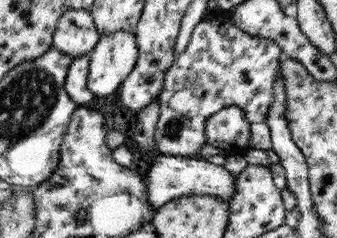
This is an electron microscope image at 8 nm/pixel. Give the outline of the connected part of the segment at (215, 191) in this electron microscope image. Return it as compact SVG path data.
M157 151L155 154L148 174L144 173L143 176L149 189L147 198L156 209L167 201L184 199L188 195L213 195L230 204L237 189L237 177L224 166L210 163L201 157L174 157Z

